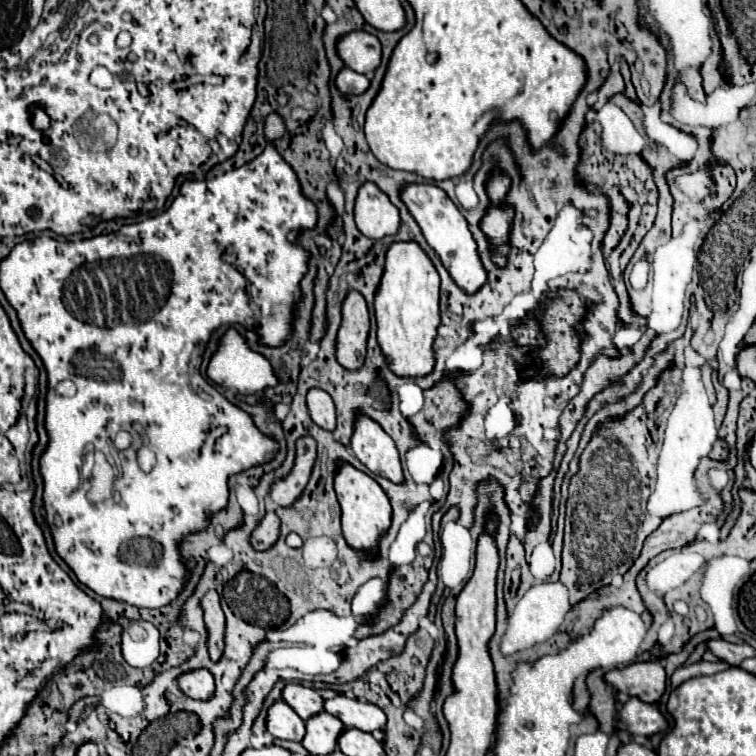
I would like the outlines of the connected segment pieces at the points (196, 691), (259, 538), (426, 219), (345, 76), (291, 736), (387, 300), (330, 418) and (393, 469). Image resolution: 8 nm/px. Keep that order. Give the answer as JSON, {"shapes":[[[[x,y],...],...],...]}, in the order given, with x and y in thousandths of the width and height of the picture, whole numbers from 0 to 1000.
{"shapes":[[[[272,884],[241,892],[235,897],[235,907],[254,926],[278,926],[283,921],[283,910],[286,910],[283,897]]],[[[352,677],[344,696],[333,706],[333,722],[341,730],[357,728],[368,717],[368,709],[370,709],[370,685],[362,677]]],[[[542,243],[534,249],[532,262],[534,262],[542,283],[558,302],[558,310],[561,310],[566,325],[582,339],[587,354],[595,360],[603,378],[608,384],[614,384],[619,392],[630,389],[643,376],[646,365],[643,365],[640,349],[635,344],[630,317],[624,315],[619,294],[611,286],[611,280],[603,275],[603,270],[593,262],[593,257],[587,251],[582,251],[574,243]]],[[[452,90],[444,103],[444,116],[452,124],[481,124],[489,116],[489,106],[463,90]]],[[[368,926],[357,934],[352,963],[370,979],[399,981],[405,971],[405,955],[376,926]]],[[[521,320],[511,336],[511,360],[497,386],[500,455],[526,497],[563,497],[574,487],[571,452],[582,431],[582,366],[550,320]]],[[[410,516],[407,519],[407,542],[413,556],[429,566],[429,569],[442,569],[444,566],[444,542],[442,542],[442,532],[439,526],[429,519],[429,516]]],[[[474,553],[463,593],[492,627],[508,630],[521,640],[534,640],[526,593],[497,558],[489,558],[489,553]]]]}

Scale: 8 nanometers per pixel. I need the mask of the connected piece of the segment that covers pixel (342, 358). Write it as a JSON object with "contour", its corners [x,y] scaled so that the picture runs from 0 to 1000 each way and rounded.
{"contour":[[[463,386],[452,405],[452,431],[444,450],[444,474],[460,489],[474,489],[484,474],[484,452],[489,439],[489,418],[484,397],[474,386]]]}

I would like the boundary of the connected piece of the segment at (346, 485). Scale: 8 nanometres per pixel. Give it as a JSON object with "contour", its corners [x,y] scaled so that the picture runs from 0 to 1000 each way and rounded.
{"contour":[[[450,614],[450,622],[442,635],[442,646],[447,653],[450,672],[452,672],[452,704],[460,722],[468,728],[476,728],[481,738],[495,741],[500,733],[500,717],[519,693],[516,661],[511,659],[508,648],[500,643],[495,632],[471,622],[463,614]]]}

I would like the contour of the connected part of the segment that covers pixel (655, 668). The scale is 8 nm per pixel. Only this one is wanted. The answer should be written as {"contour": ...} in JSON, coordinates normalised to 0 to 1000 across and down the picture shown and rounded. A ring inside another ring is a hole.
{"contour":[[[844,876],[802,892],[802,899],[820,915],[852,929],[870,929],[881,915],[881,889],[870,876]]]}

